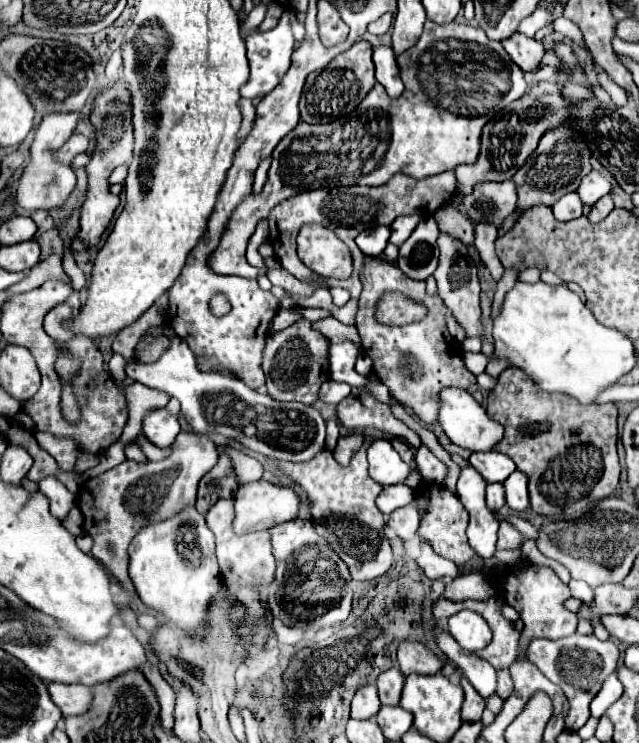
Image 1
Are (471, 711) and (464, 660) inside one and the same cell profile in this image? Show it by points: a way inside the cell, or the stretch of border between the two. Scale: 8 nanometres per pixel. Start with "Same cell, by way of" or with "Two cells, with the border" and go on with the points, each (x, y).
Two cells, with the border (460, 677), (466, 677), (470, 684), (478, 691), (478, 694), (485, 699)

